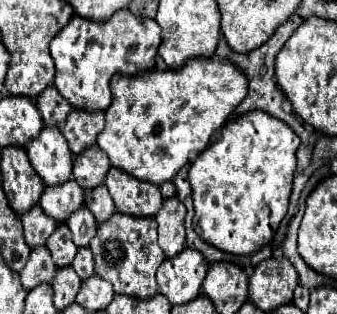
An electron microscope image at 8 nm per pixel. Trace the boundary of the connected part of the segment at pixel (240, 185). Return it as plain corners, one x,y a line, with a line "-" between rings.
246,112
230,120
218,142
198,154
188,172
202,240
230,254
252,254
268,244
288,210
298,146
296,132
266,112

